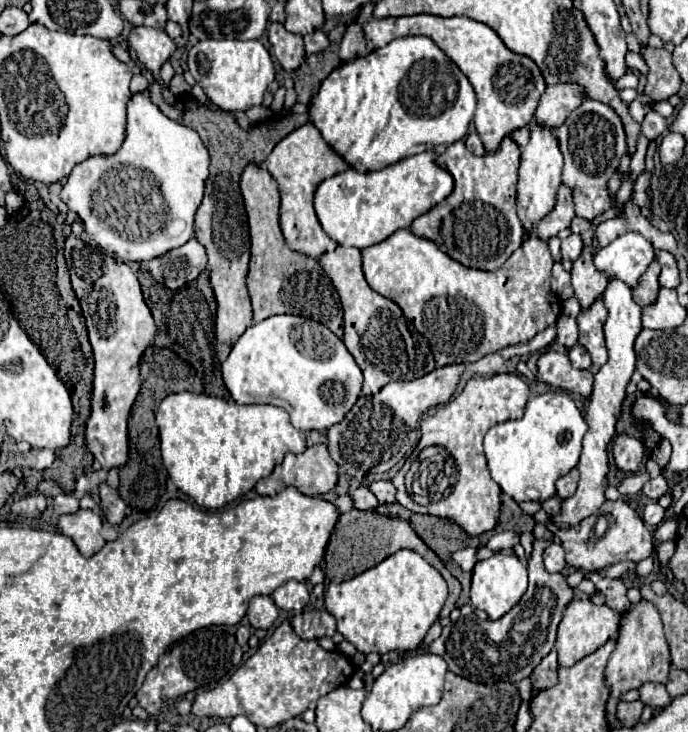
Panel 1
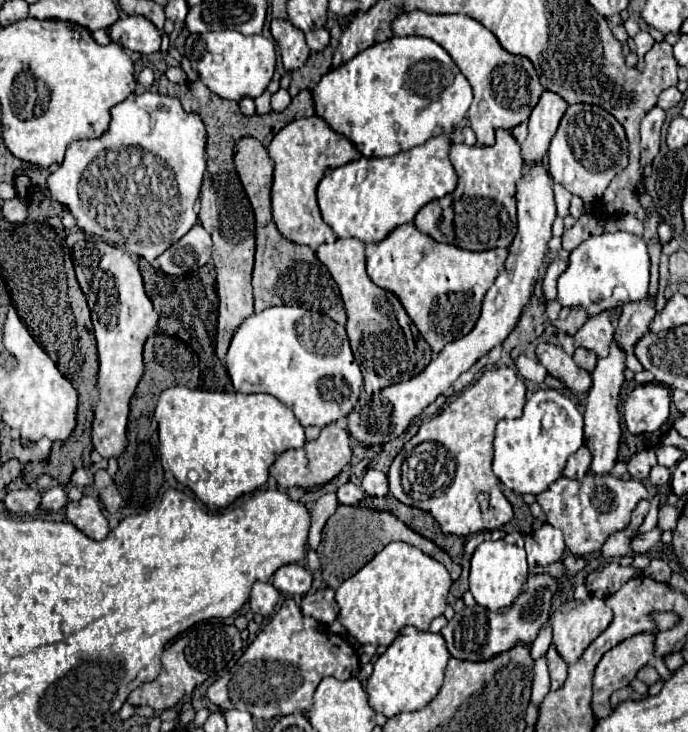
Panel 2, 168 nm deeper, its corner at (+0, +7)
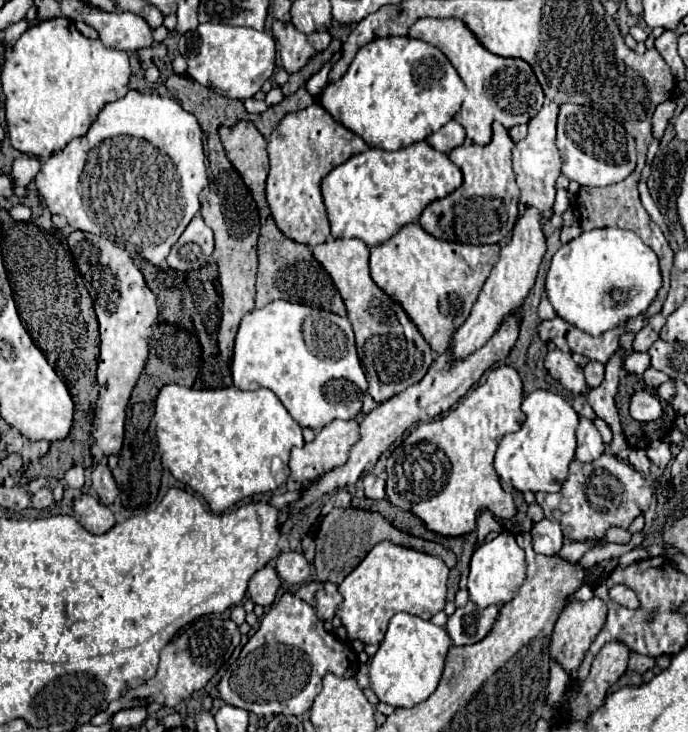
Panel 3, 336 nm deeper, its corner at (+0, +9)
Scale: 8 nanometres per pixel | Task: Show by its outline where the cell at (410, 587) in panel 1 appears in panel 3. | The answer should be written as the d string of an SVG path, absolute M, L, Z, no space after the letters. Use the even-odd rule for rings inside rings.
M381 541L339 585L343 603L337 609L337 617L341 617L351 641L359 639L363 643L381 643L385 639L389 617L395 613L403 611L429 621L435 613L443 611L447 575L449 567L439 557L401 547L391 541Z

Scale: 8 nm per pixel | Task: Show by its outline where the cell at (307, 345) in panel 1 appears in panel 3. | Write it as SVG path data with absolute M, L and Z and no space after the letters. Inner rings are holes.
M273 301L243 317L231 375L237 389L271 389L301 427L315 431L335 419L353 419L367 391L349 319L289 301Z

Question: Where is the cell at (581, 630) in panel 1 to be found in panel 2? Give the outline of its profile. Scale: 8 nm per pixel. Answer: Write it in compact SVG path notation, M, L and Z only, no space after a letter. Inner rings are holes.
M589 597L587 601L567 601L563 603L553 615L551 615L551 621L553 621L553 643L557 647L557 653L563 657L563 661L567 665L571 663L577 663L577 659L583 655L583 651L589 647L591 641L595 641L605 629L607 625L611 623L613 619L613 613L611 609L603 603L603 599L597 599L597 597Z

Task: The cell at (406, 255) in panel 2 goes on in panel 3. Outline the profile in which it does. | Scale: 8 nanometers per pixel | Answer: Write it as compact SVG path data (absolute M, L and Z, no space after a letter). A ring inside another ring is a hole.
M403 225L389 241L371 249L371 277L399 301L433 351L445 353L453 333L465 323L477 295L499 259L501 245L463 245L435 239L421 225Z

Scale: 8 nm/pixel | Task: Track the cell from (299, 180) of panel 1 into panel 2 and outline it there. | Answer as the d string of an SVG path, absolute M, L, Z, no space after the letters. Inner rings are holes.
M319 115L301 117L287 123L267 147L269 157L275 163L275 175L271 185L271 203L273 203L273 221L279 233L299 245L307 245L317 249L321 243L333 243L335 235L323 221L319 207L317 207L317 185L327 171L333 171L349 161L361 157L359 149L341 133L333 131ZM331 235L331 239L329 239ZM327 241L328 242L325 242Z

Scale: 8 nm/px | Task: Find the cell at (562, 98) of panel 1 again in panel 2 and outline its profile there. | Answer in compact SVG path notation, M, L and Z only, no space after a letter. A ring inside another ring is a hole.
M543 91L537 107L529 117L529 135L521 145L521 157L525 165L533 167L539 161L543 161L565 109L567 109L565 99L561 99L557 93Z

